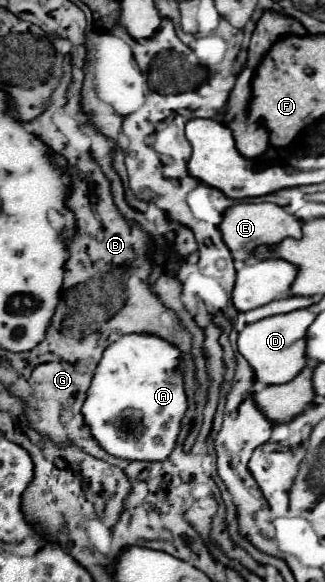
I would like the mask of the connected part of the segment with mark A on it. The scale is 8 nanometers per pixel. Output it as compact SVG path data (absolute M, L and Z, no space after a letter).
M130 333L122 335L114 341L102 355L86 403L82 407L86 425L92 431L92 437L106 449L110 455L128 459L128 461L164 461L176 447L176 439L180 433L180 421L188 409L188 399L184 391L184 375L182 375L182 351L166 339L158 339L158 335L150 333Z

